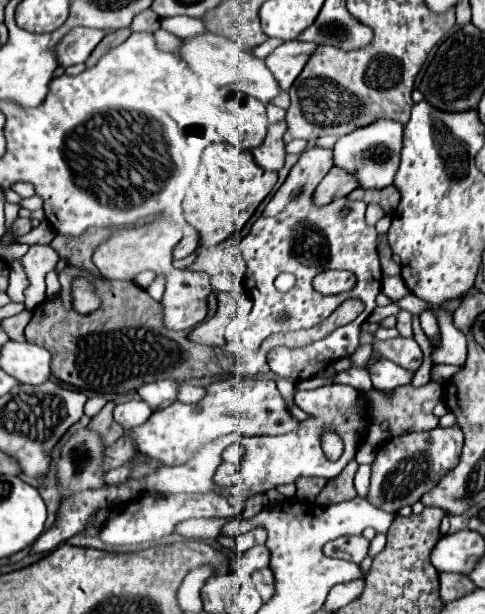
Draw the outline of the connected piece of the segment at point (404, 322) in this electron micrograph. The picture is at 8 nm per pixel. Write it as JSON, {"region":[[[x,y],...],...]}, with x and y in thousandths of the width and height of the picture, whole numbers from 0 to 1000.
{"region":[[[825,507],[816,516],[821,516],[816,536],[825,539],[825,546],[837,549],[837,552],[849,552],[854,549],[854,542],[849,542],[849,513],[841,507]]]}

